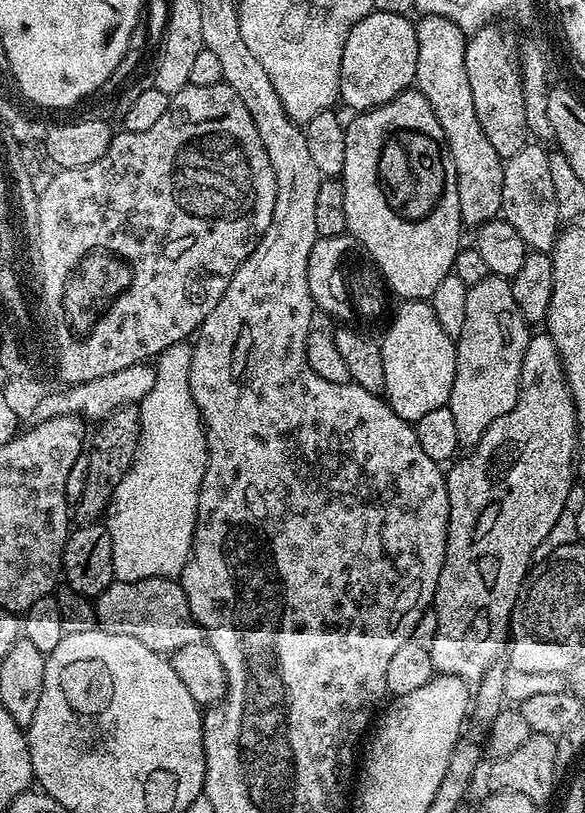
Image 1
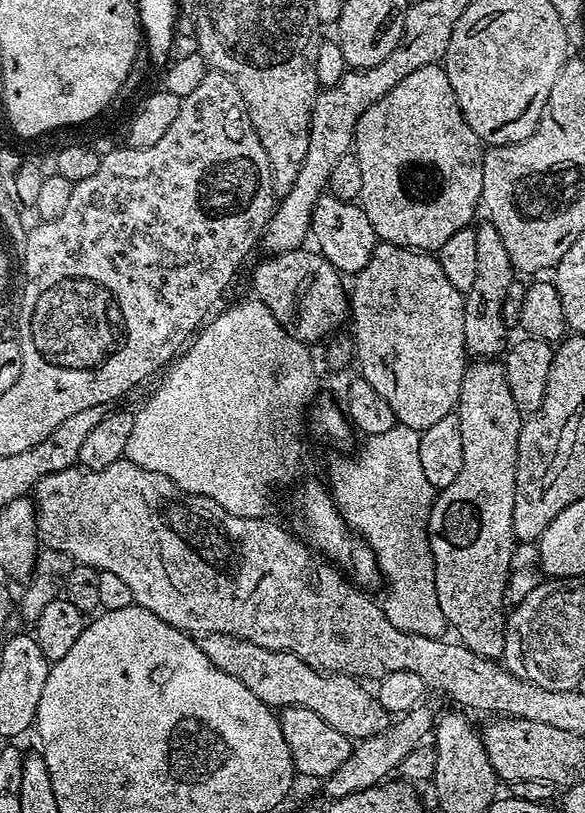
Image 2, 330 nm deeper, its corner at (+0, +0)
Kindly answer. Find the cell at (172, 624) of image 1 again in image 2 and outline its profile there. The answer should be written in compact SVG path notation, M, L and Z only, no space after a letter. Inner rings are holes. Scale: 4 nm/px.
M209 632L199 641L200 649L210 658L218 670L238 678L254 698L273 710L305 708L314 710L325 722L330 722L338 734L346 734L349 740L359 742L388 728L390 713L376 701L375 695L363 688L355 676L325 674L311 668L302 658L289 652L266 650L266 646L254 646L234 634Z

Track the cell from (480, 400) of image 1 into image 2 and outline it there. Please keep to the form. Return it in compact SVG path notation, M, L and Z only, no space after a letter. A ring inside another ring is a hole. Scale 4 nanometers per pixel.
M480 358L472 363L469 363L464 369L458 405L458 415L462 422L462 470L458 470L458 478L454 478L454 482L450 482L450 486L439 489L438 495L432 501L432 513L428 515L428 545L432 551L434 586L438 594L438 606L442 606L442 614L448 620L448 628L451 631L456 631L460 635L457 636L459 643L466 645L474 654L487 660L499 661L504 654L504 625L506 623L504 591L508 588L508 575L512 572L512 551L518 547L512 519L514 518L514 498L516 497L516 474L520 462L518 438L520 437L522 413L518 410L518 406L514 406L514 398L510 394L510 382L506 382L503 363L496 358Z

